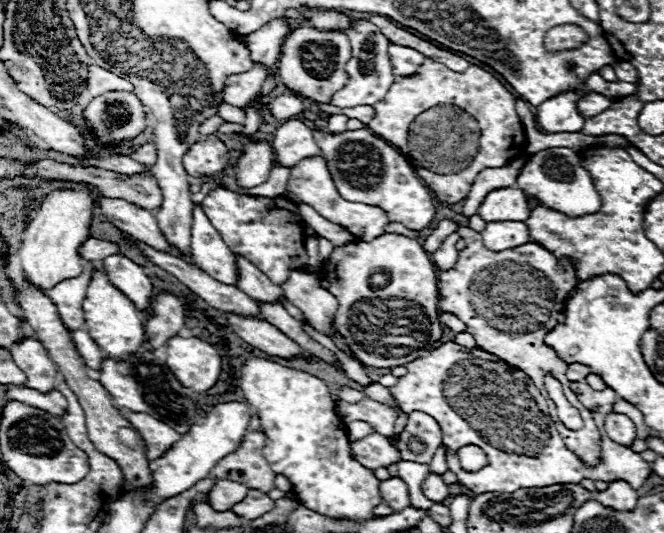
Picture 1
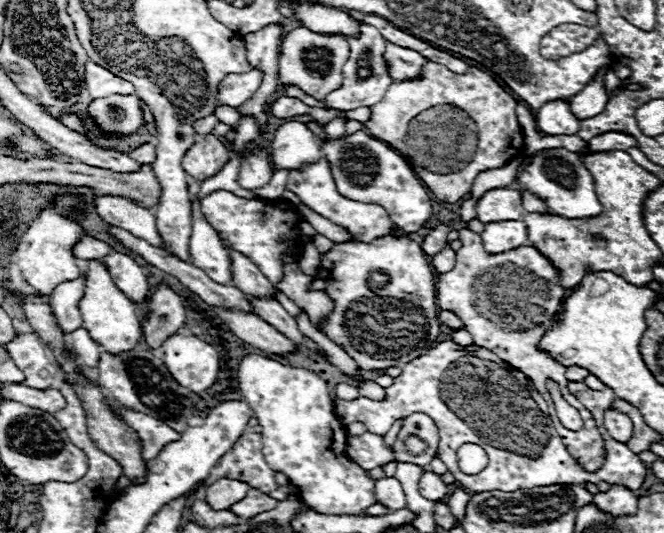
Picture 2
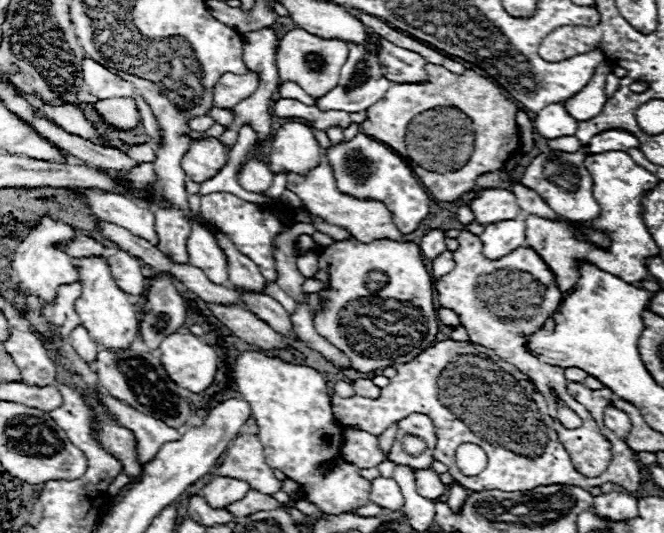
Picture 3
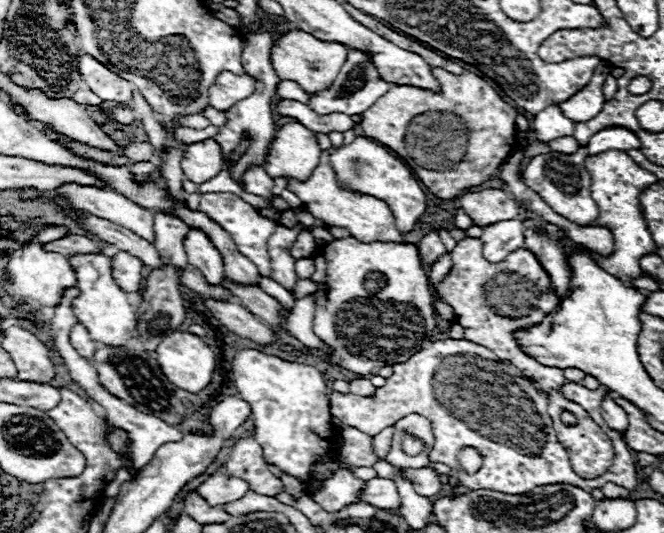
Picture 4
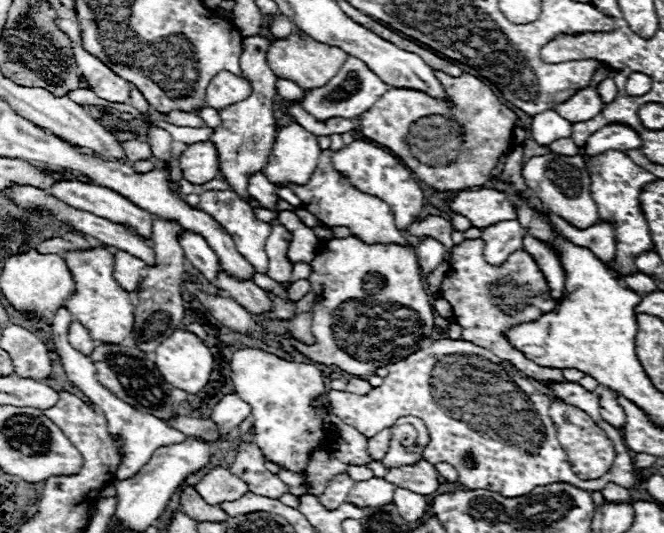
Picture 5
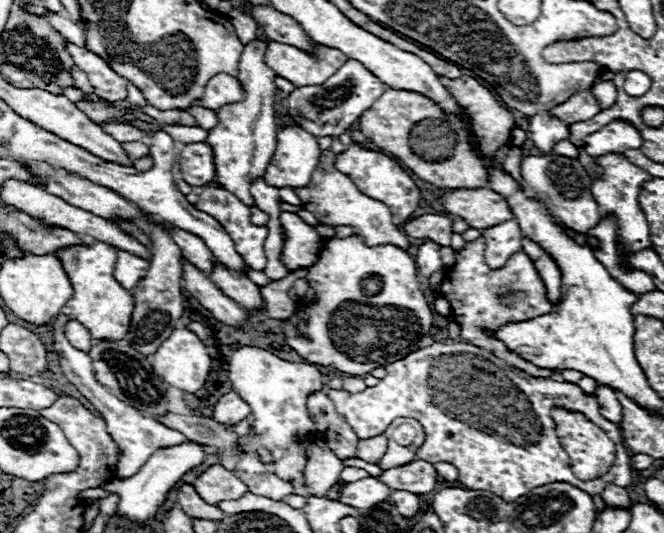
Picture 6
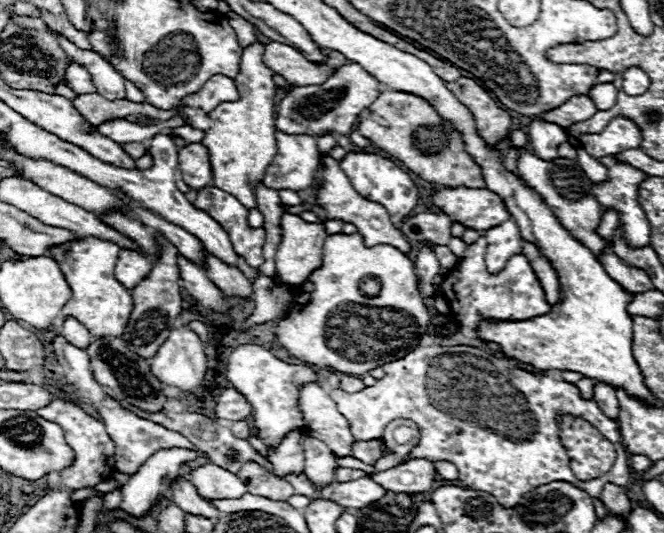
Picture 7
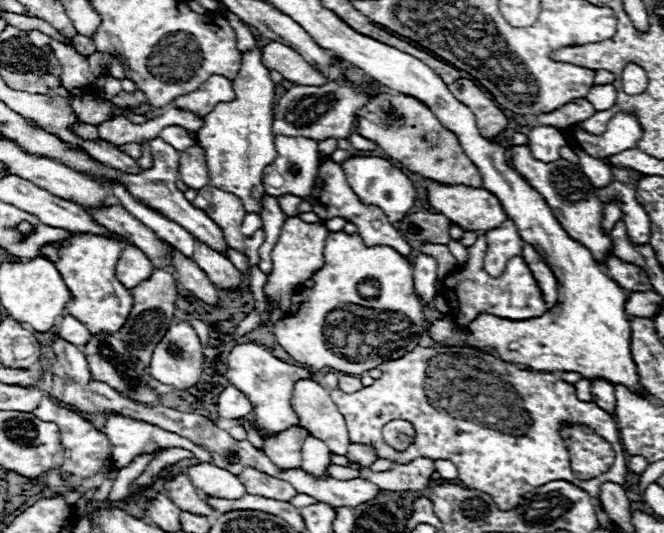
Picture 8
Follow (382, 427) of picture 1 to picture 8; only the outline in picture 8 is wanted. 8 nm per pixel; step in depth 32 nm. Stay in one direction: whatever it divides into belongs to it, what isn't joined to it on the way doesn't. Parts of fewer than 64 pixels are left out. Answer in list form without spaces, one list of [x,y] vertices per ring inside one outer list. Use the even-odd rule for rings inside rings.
[[[468,346],[414,348],[414,350],[412,350],[410,354],[406,354],[402,360],[394,360],[394,362],[388,362],[388,364],[382,364],[380,370],[382,370],[382,378],[378,378],[372,386],[366,386],[366,388],[354,392],[354,394],[346,394],[346,392],[342,392],[342,390],[332,390],[332,392],[330,392],[334,404],[338,404],[342,416],[344,416],[344,420],[346,420],[346,426],[348,426],[348,432],[350,432],[350,440],[352,440],[354,444],[374,444],[374,446],[376,446],[378,458],[392,458],[392,460],[396,460],[398,464],[406,464],[406,462],[410,462],[410,460],[414,460],[414,458],[418,458],[418,456],[426,456],[426,458],[430,458],[430,460],[450,460],[450,462],[456,464],[456,468],[458,468],[458,478],[460,478],[468,488],[472,488],[472,490],[482,490],[482,492],[490,494],[490,496],[494,498],[494,502],[500,504],[502,510],[512,510],[512,508],[516,508],[516,506],[518,506],[518,500],[520,500],[526,492],[532,492],[534,488],[538,488],[538,486],[542,486],[542,484],[548,484],[548,482],[552,482],[552,480],[566,480],[566,482],[572,482],[572,484],[576,484],[578,488],[586,490],[592,498],[598,498],[600,486],[602,486],[606,480],[618,482],[618,484],[624,484],[624,482],[626,482],[626,474],[628,474],[626,450],[624,450],[622,444],[620,444],[620,434],[618,434],[616,420],[614,420],[612,416],[608,416],[602,408],[598,408],[596,402],[582,402],[582,400],[578,400],[576,388],[574,388],[572,384],[564,382],[564,380],[558,380],[558,378],[556,378],[554,374],[550,374],[550,372],[522,370],[522,368],[518,368],[516,364],[498,360],[498,358],[494,358],[494,356],[488,354],[488,352],[482,352],[482,350],[476,350],[476,348],[468,348]],[[394,418],[408,420],[408,422],[412,422],[414,428],[416,428],[416,442],[414,442],[404,454],[398,454],[398,452],[392,450],[388,444],[382,444],[382,426],[388,424],[388,422],[394,420]],[[564,420],[566,420],[566,422],[580,422],[580,424],[586,424],[586,426],[590,426],[592,430],[596,430],[600,436],[608,438],[608,442],[612,444],[612,448],[614,448],[614,452],[616,452],[616,460],[614,460],[612,468],[610,468],[606,474],[602,474],[602,476],[598,476],[598,478],[592,478],[592,480],[578,480],[578,478],[572,474],[572,470],[570,470],[570,460],[568,460],[568,450],[566,450],[566,446],[564,446],[564,442],[562,442],[562,438],[560,438],[560,434],[558,434],[558,432],[560,432],[560,424],[562,424]]]

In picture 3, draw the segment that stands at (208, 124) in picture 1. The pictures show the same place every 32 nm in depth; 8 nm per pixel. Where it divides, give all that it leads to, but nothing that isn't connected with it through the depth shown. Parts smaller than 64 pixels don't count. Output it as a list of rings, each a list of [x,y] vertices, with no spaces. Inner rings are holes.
[[[200,116],[188,120],[188,126],[195,131],[205,131],[209,129],[215,121],[209,116]]]

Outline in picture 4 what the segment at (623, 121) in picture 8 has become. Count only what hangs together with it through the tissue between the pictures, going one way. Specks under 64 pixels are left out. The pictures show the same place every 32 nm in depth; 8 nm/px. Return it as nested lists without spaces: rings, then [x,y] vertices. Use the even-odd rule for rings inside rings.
[[[606,128],[598,134],[592,136],[592,140],[588,142],[588,150],[590,154],[600,154],[600,152],[606,152],[606,150],[632,150],[632,148],[638,148],[640,146],[640,140],[626,128]]]

